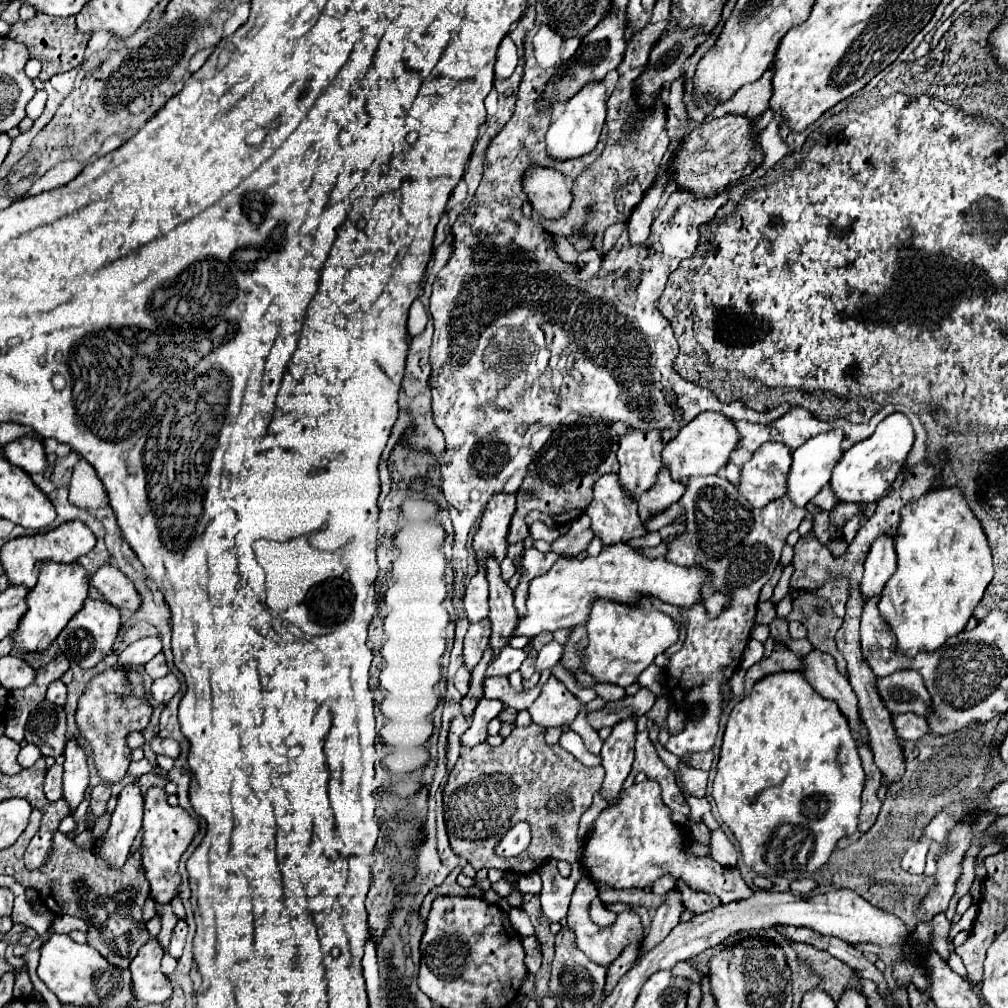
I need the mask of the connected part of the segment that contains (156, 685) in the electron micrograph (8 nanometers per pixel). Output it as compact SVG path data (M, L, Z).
M167 674L163 678L153 680L151 686L151 696L155 702L159 704L167 704L167 700L171 700L171 696L179 690L179 680L173 674Z

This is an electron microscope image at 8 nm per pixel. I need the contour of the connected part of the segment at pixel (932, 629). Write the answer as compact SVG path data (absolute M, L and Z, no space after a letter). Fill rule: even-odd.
M937 488L903 508L895 544L889 536L873 542L861 596L865 602L881 596L879 612L897 636L897 652L913 658L917 652L935 652L947 638L963 632L991 578L991 550L979 520L957 488Z

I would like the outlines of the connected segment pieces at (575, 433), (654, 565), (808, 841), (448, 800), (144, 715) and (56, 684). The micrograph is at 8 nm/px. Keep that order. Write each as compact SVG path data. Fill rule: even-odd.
M583 418L571 426L557 428L553 434L555 436L551 436L545 446L535 454L539 458L533 458L533 462L529 464L527 476L517 492L517 512L511 520L507 536L509 544L521 542L523 536L527 536L525 516L533 510L551 516L557 526L579 518L591 502L591 488L595 480L607 472L619 470L619 436L611 428L611 424L603 422L601 418Z
M619 542L605 546L599 556L579 558L559 558L549 572L537 576L529 582L527 594L527 614L519 618L513 636L533 638L545 630L555 632L559 628L573 628L587 620L589 606L595 598L611 598L623 604L635 604L641 596L651 594L673 606L691 606L699 600L701 582L707 578L707 572L701 568L683 568L667 562L665 558L645 558L637 554L635 548Z
M777 672L777 674L765 676L763 680L759 680L753 686L751 694L745 696L741 702L737 702L735 708L731 710L729 722L727 722L727 728L725 728L725 736L723 736L723 744L721 744L721 756L719 756L717 774L715 774L715 780L713 780L713 792L711 794L713 794L713 800L717 804L721 820L729 826L729 830L737 838L743 862L749 868L753 868L757 874L763 874L767 878L781 876L781 878L787 878L787 880L799 880L799 878L805 878L811 872L815 872L819 866L823 866L827 862L829 854L833 852L835 844L843 836L849 836L857 830L857 816L859 816L859 808L861 808L863 782L865 782L865 772L861 768L861 758L857 754L857 744L853 740L849 722L843 716L843 712L839 710L837 702L819 696L801 672Z
M541 726L515 728L501 746L481 742L469 752L463 752L447 776L443 788L443 810L449 842L453 852L465 858L475 870L499 868L503 872L527 874L537 870L547 858L561 858L569 862L577 860L579 818L591 806L591 798L601 788L605 772L601 766L585 768L561 746L549 748L541 730ZM559 792L567 792L575 804L573 812L565 816L547 812L547 800ZM521 820L527 820L533 826L533 842L529 850L517 858L497 856L497 842L513 828L515 822ZM551 826L557 826L559 830L551 832Z
M111 668L95 676L79 698L75 712L75 722L81 732L81 738L93 750L93 762L97 774L107 784L117 784L131 762L131 750L125 746L125 734L131 730L143 730L149 722L151 706L145 698L143 680L135 670Z
M53 680L49 684L49 688L47 688L47 700L53 702L53 704L63 706L65 704L65 692L67 692L65 690L65 684L61 680Z

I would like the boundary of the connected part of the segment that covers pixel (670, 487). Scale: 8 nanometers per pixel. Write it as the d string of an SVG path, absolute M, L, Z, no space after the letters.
M661 468L653 488L645 490L637 501L641 522L647 522L647 520L659 516L661 512L665 512L671 504L675 504L679 500L679 496L683 496L683 492L685 492L685 486L681 482L671 480L667 468Z

